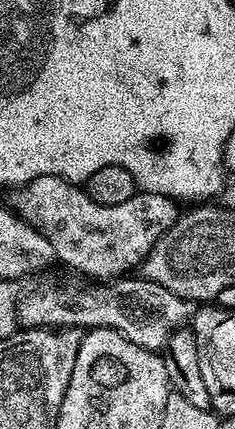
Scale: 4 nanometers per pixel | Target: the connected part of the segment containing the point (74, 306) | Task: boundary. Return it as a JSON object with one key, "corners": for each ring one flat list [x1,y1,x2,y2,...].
{"corners":[[118,277,89,286,93,287,49,287,46,291,22,294,17,300,18,324,25,329,106,327,118,331,143,349,160,352,174,331,186,326,191,315,191,307,186,300,144,277]]}

